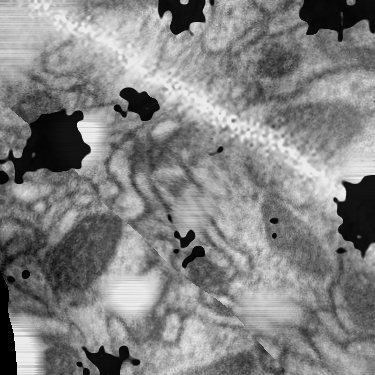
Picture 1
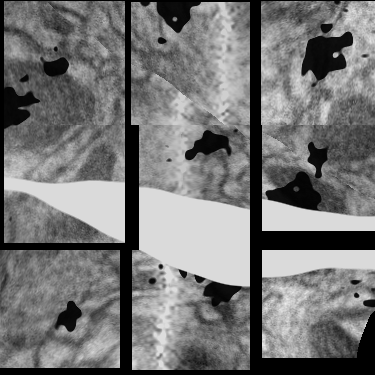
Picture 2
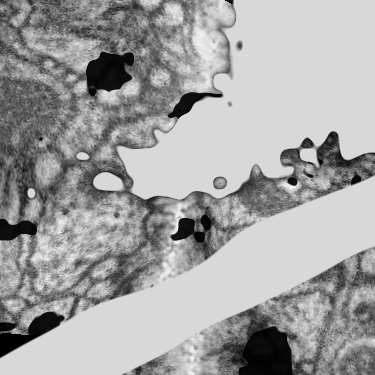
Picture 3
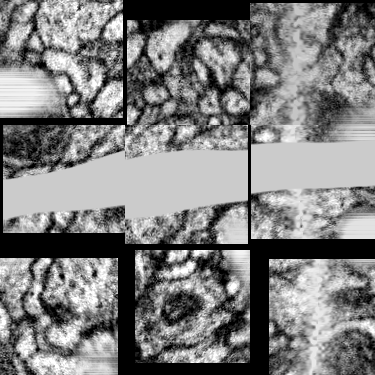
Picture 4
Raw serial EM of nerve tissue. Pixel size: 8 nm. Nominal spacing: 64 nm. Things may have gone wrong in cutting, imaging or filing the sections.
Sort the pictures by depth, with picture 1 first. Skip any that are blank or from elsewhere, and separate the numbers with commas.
1, 2, 3, 4

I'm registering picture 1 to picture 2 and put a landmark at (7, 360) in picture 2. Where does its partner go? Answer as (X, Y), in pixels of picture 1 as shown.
(316, 353)

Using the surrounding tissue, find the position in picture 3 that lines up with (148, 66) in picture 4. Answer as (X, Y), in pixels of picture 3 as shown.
(151, 37)

